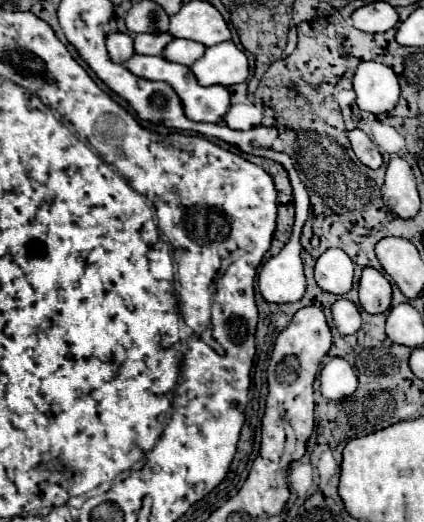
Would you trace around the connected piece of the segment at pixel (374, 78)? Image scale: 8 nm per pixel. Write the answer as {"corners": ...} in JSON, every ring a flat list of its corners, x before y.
{"corners":[[375,61,359,63,353,89,357,93,357,105,361,111,387,113,399,101,399,81,391,67]]}

